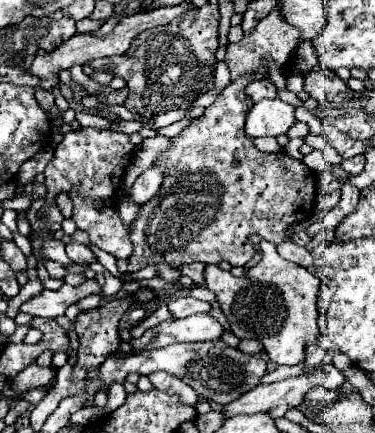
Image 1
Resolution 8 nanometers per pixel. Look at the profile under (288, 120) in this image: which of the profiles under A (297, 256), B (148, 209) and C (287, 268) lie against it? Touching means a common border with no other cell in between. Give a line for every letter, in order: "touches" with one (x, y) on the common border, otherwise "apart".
A: apart
B: touches (245, 121)
C: apart

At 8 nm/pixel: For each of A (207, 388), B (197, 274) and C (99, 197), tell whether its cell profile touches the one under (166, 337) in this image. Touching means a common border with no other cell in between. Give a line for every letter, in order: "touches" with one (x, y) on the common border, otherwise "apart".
A: touches (183, 341)
B: apart
C: apart

